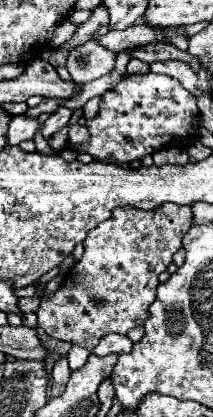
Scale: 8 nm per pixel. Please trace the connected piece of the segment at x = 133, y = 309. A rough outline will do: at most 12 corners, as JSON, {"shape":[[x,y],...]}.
{"shape":[[122,206],[38,328],[92,350],[150,316],[192,210]]}

